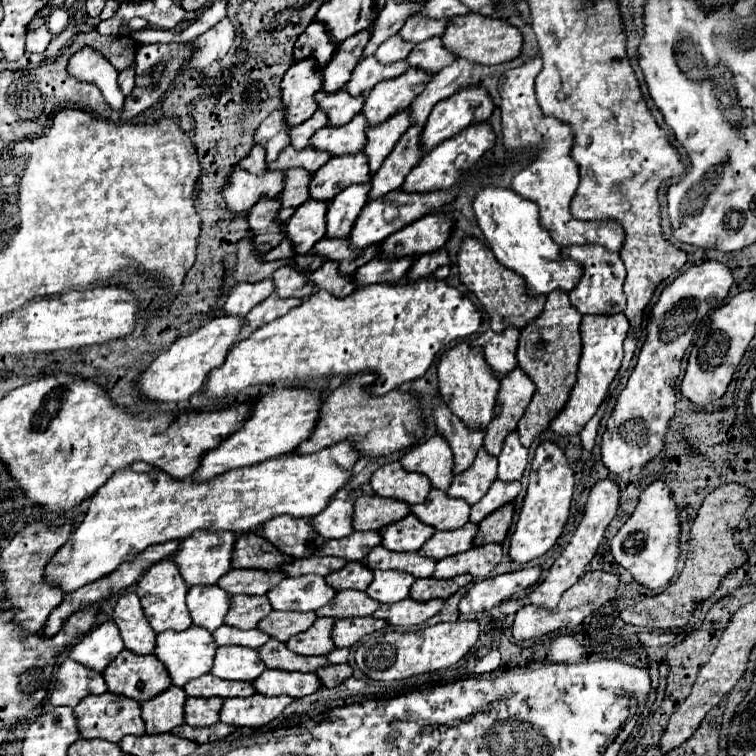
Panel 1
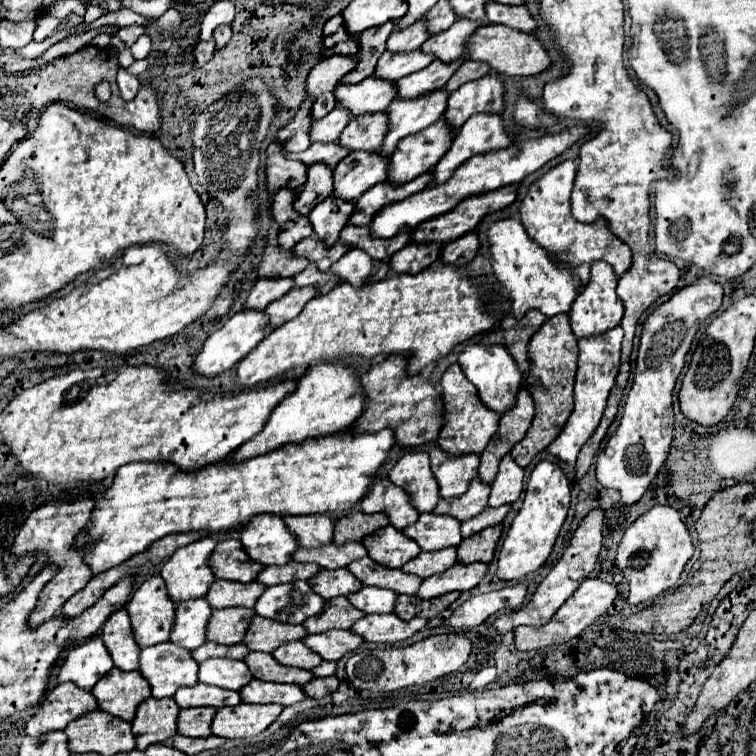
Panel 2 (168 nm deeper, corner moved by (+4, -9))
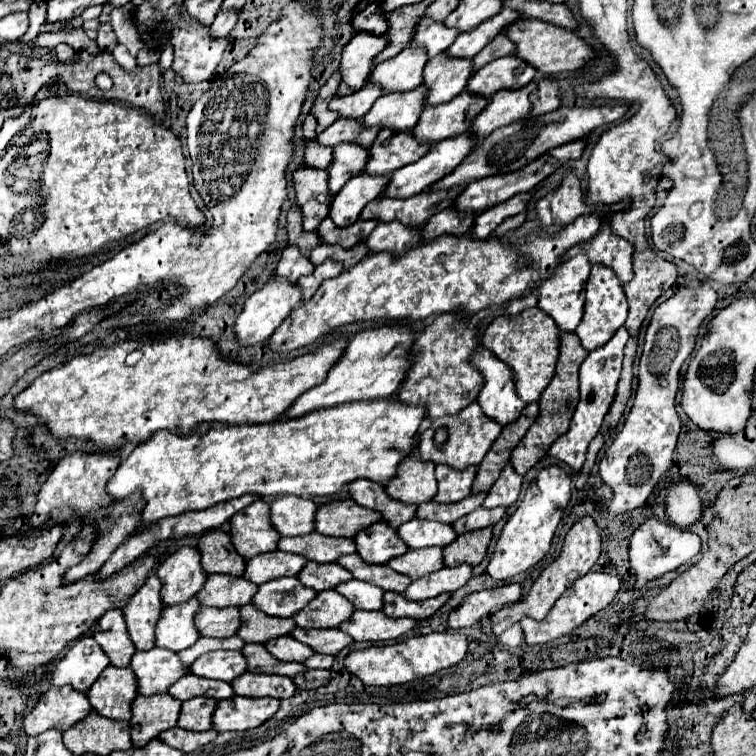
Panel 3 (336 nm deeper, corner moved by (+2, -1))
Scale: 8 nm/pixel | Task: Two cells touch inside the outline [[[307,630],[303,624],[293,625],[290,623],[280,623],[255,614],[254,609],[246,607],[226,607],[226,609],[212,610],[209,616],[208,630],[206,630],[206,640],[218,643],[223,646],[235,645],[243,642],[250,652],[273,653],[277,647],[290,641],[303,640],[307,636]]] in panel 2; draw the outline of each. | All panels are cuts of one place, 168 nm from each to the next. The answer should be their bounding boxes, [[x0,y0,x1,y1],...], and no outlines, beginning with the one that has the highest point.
[[206,607,256,646],[242,614,307,653]]

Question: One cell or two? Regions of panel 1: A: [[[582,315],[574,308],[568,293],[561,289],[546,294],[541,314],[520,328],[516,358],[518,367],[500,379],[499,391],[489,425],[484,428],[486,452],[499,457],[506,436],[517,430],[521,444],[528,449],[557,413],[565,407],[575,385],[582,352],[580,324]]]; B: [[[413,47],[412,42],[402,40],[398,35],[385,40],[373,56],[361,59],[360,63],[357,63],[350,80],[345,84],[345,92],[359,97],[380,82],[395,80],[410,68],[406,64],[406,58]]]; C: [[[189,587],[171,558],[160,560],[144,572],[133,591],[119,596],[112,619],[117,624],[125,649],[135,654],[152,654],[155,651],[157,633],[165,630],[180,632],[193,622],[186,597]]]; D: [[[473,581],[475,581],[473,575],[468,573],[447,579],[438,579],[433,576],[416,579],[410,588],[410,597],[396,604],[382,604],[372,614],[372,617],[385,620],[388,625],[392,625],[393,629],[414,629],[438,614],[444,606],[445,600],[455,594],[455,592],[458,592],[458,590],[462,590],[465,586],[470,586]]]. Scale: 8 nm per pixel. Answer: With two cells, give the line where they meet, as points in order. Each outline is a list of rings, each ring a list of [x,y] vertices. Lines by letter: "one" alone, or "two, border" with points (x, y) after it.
A: two, border (517, 367), (528, 377), (535, 388), (522, 415), (518, 419), (516, 429)
B: two, border (374, 55), (383, 64), (390, 64), (400, 60), (405, 61)
C: two, border (133, 591), (139, 598), (148, 623), (156, 633)
D: two, border (409, 597), (419, 601), (432, 598), (440, 598), (443, 601)

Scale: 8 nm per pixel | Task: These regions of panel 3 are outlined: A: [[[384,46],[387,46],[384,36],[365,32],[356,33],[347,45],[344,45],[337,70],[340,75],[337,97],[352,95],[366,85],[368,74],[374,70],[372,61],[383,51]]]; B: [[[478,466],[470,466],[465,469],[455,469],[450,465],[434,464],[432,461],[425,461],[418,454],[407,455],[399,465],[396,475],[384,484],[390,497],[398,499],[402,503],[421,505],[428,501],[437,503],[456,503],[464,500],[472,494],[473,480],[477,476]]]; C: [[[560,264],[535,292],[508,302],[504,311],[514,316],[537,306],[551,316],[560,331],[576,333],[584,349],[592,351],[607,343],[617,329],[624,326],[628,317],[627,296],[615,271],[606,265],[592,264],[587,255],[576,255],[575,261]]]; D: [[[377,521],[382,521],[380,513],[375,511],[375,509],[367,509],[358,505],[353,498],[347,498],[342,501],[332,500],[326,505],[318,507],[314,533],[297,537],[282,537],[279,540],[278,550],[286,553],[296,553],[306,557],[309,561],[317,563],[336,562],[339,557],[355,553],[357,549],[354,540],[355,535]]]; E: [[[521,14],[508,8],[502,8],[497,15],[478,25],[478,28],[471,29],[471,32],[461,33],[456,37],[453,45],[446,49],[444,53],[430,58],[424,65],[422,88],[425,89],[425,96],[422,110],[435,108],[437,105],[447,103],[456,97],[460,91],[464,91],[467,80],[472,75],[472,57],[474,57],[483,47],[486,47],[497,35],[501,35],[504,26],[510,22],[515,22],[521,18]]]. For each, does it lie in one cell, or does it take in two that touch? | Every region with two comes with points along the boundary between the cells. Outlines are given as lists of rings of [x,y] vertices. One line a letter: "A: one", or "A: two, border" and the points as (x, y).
A: one
B: two, border (436, 464), (434, 477), (437, 481), (437, 490), (433, 499)
C: two, border (592, 264), (584, 287), (582, 317), (574, 331)
D: two, border (315, 531), (317, 530), (330, 536), (353, 538)
E: two, border (444, 51), (449, 57), (467, 57), (471, 59)

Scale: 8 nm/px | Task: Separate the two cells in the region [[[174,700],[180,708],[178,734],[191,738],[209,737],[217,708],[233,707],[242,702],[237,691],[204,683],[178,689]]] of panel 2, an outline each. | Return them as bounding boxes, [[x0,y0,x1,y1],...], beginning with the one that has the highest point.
[[174,683,242,708],[178,707,217,737]]

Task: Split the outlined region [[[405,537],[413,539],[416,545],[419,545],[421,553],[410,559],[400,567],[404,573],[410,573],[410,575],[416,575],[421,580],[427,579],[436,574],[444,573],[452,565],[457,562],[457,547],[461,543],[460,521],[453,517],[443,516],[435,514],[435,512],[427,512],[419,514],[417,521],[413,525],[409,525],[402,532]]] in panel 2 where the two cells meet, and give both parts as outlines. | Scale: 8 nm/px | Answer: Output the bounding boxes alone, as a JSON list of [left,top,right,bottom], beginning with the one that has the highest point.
[[402,512,461,552],[400,548,457,580]]

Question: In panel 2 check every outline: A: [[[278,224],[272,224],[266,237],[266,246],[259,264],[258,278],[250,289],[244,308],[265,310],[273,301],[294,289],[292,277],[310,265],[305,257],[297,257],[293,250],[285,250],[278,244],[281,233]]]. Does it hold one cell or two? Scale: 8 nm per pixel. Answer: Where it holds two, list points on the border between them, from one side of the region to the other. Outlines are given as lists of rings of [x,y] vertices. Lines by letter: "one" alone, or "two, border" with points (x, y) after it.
A: two, border (258, 277), (282, 276), (291, 278)

